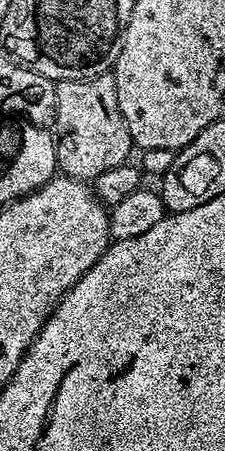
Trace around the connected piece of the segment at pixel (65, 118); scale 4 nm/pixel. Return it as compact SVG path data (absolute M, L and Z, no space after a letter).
M111 72L100 73L90 79L57 81L56 123L56 168L63 176L85 183L95 182L102 171L118 167L134 153L132 136L120 114L116 79Z

